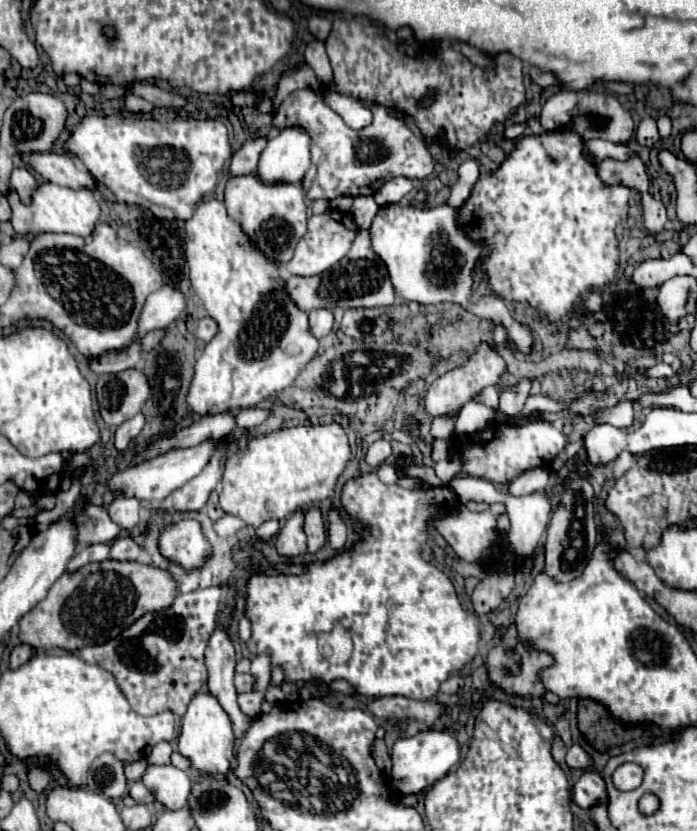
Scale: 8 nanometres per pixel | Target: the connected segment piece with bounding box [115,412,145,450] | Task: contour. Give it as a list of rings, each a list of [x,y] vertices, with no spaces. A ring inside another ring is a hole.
[[[139,412],[133,418],[129,418],[127,422],[123,422],[117,432],[115,432],[115,448],[117,450],[125,450],[129,446],[129,442],[143,430],[145,426],[145,416]]]

